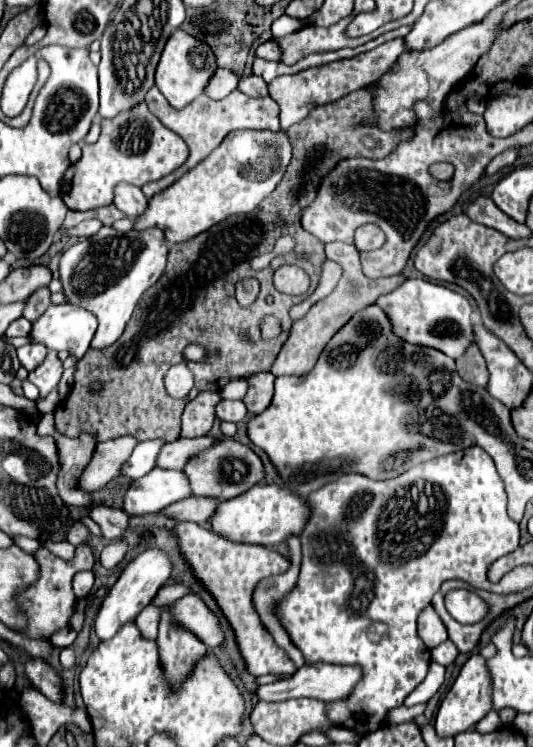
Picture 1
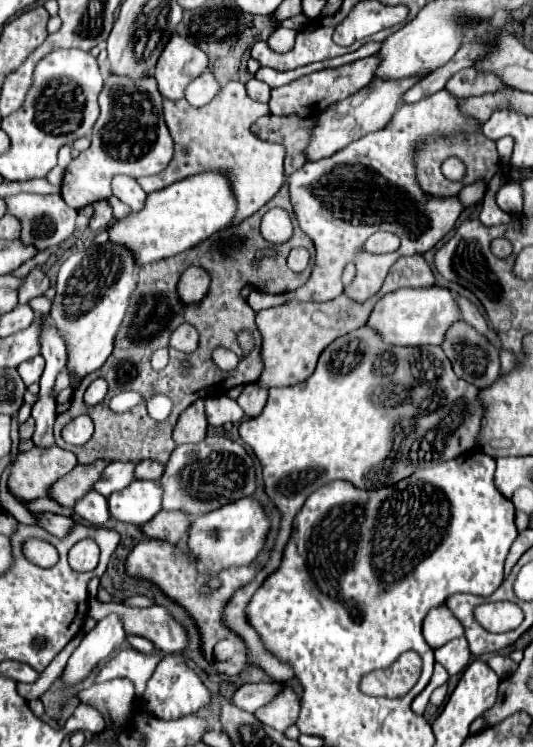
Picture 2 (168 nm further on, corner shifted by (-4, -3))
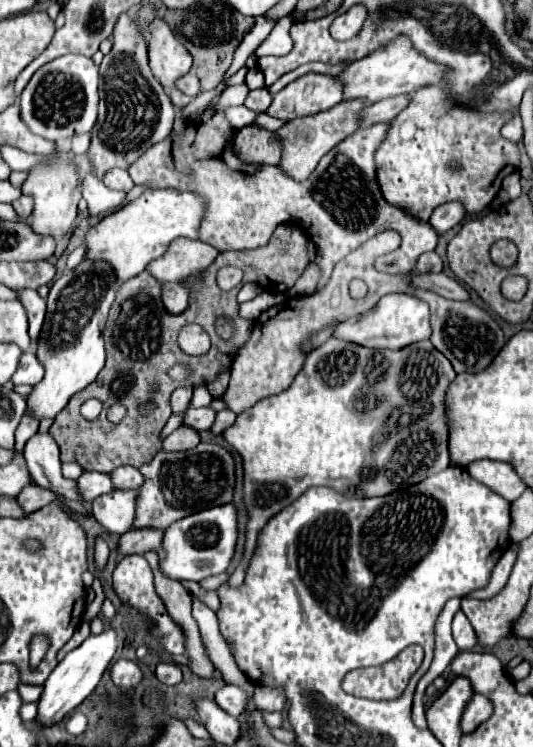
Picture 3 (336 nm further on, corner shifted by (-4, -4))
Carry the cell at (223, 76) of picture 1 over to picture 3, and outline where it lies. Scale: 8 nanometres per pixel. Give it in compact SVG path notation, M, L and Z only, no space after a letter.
M189 72L189 74L185 74L179 82L177 82L177 88L183 92L183 94L187 94L187 96L197 96L199 92L201 92L201 84L199 84L199 78L193 74L193 72Z

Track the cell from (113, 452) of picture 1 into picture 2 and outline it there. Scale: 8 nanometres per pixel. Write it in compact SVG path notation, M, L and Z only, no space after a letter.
M97 461L91 465L77 465L63 479L53 483L53 487L49 489L49 497L61 507L73 507L75 499L79 495L85 495L87 489L93 487L93 483L99 479L105 465L107 461Z

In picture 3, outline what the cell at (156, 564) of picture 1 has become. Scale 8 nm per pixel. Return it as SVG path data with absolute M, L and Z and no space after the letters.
M105 628L101 634L91 634L79 648L71 650L51 672L47 682L43 684L43 696L39 700L39 716L37 722L41 726L51 726L59 722L63 716L67 716L75 706L79 706L99 684L105 668L109 666L111 658L117 652L117 632L111 628Z

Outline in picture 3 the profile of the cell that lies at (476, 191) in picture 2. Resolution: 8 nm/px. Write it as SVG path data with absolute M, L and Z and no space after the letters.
M445 202L439 208L435 208L429 222L439 234L443 234L453 226L457 226L463 218L465 218L465 208L461 202Z

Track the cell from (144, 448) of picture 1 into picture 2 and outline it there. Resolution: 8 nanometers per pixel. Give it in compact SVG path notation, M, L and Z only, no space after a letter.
M115 461L115 463L109 463L99 481L93 483L93 489L99 491L101 495L111 495L113 491L119 491L123 487L127 487L131 481L133 481L133 475L131 471L135 469L135 463L121 463L121 461Z

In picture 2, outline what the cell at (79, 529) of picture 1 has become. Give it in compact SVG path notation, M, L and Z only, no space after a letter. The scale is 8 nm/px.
M33 513L33 515L45 531L49 531L57 537L63 537L63 535L67 535L67 531L71 531L71 525L73 525L71 517L63 517L63 515L55 515L55 513Z

